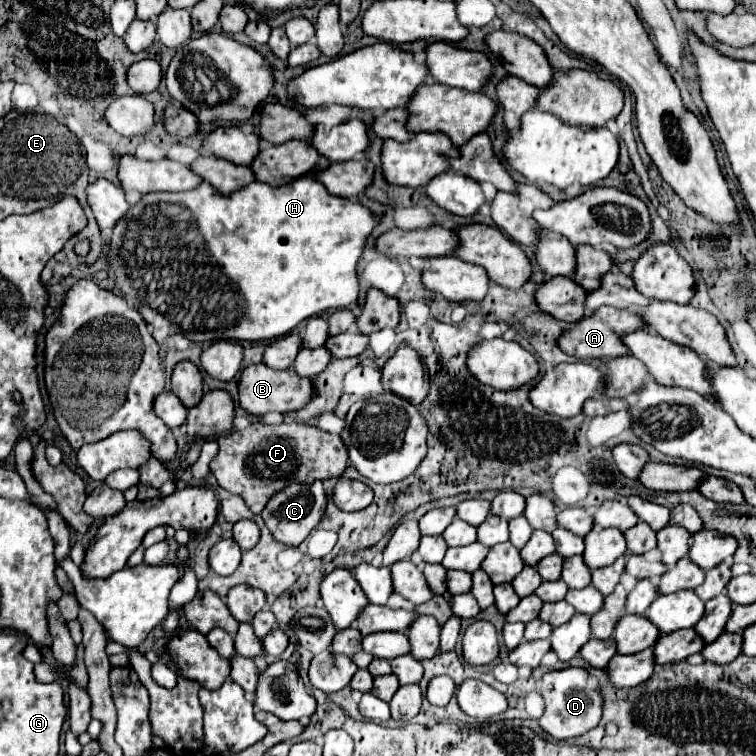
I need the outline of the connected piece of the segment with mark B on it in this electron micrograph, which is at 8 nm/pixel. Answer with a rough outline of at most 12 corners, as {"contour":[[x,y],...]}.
{"contour":[[250,365],[238,403],[252,415],[290,413],[312,397],[292,369]]}

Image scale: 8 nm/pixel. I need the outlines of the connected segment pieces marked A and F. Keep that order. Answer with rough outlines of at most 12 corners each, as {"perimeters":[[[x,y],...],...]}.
{"perimeters":[[[600,307],[556,345],[582,361],[614,359],[620,335],[642,329],[628,309]],[[294,421],[220,435],[222,489],[256,515],[292,483],[340,477],[338,435]]]}

